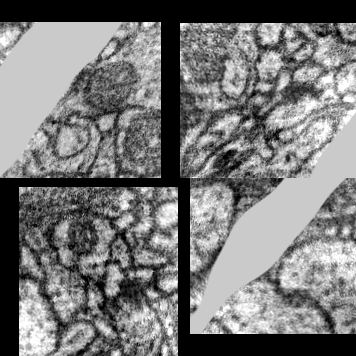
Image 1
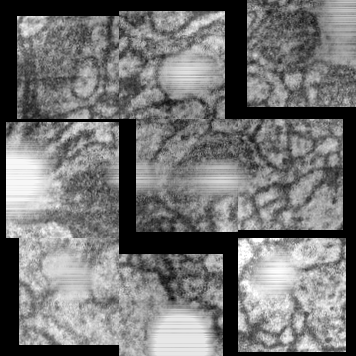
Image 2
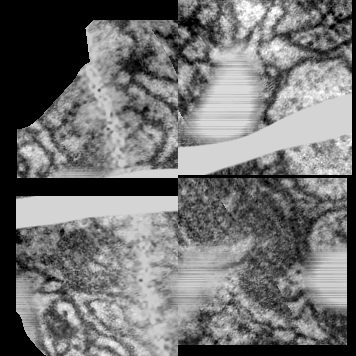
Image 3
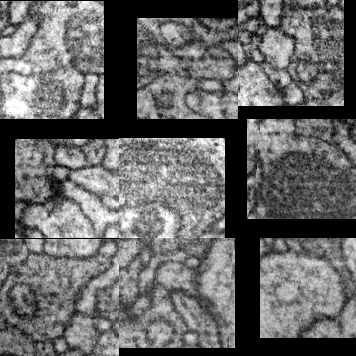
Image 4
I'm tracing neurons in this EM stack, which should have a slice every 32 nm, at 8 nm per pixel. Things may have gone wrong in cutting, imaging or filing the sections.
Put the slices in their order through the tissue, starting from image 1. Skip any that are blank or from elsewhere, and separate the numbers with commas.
1, 2, 3, 4

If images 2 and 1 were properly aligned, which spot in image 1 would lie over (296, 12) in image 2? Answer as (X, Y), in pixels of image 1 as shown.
(118, 62)

